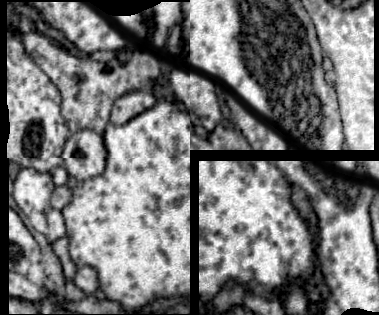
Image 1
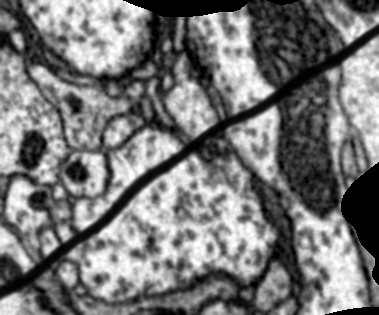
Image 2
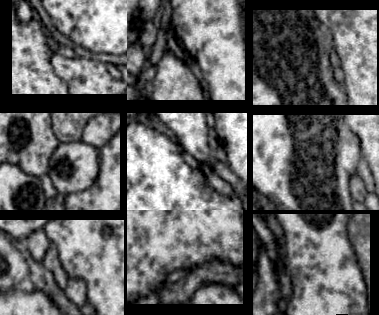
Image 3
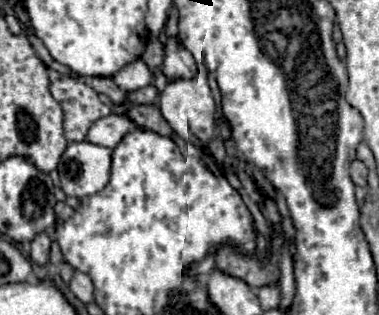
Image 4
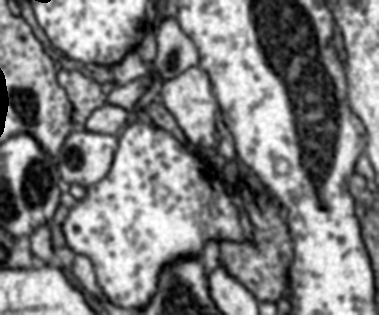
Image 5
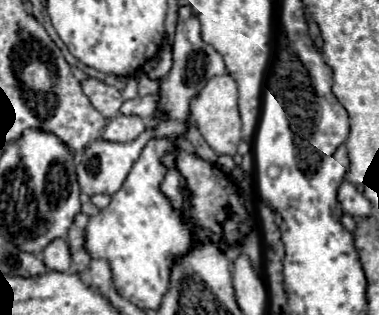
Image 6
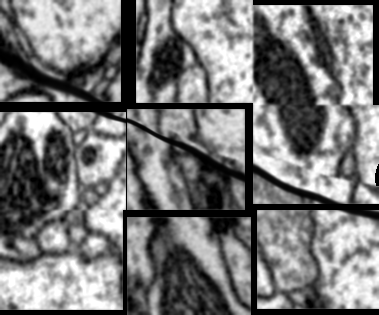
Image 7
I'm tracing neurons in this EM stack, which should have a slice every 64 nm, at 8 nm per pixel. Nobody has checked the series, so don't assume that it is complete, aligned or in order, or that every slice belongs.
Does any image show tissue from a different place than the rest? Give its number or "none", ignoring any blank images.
none

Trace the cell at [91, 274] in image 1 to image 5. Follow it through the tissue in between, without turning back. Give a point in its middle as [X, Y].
[83, 271]

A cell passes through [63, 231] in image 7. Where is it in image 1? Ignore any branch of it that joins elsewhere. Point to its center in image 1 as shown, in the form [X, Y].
[57, 227]

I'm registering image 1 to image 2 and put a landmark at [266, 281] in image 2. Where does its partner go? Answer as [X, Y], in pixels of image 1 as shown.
[284, 281]

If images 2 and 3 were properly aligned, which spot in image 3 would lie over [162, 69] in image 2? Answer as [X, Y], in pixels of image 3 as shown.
[148, 55]

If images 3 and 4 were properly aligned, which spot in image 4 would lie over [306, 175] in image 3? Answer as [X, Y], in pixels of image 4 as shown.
[307, 155]

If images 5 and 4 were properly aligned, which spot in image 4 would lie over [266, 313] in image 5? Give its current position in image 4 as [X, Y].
[266, 303]

